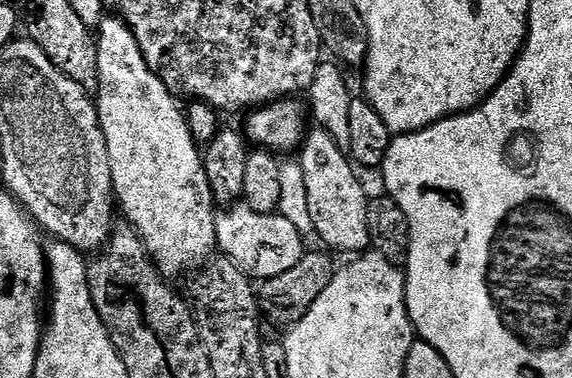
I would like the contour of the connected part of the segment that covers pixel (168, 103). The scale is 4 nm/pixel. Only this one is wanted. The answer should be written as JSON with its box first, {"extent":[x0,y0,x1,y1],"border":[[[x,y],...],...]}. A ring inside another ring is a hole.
{"extent":[97,18,216,277],"border":[[[121,18],[104,19],[97,29],[97,66],[99,67],[99,91],[97,107],[99,124],[103,127],[109,150],[111,187],[118,207],[127,215],[126,223],[138,232],[147,253],[164,277],[183,276],[194,273],[212,259],[216,251],[215,218],[211,187],[203,169],[203,157],[197,141],[191,134],[184,109],[178,108],[176,97],[149,70],[137,46],[137,38]]]}

